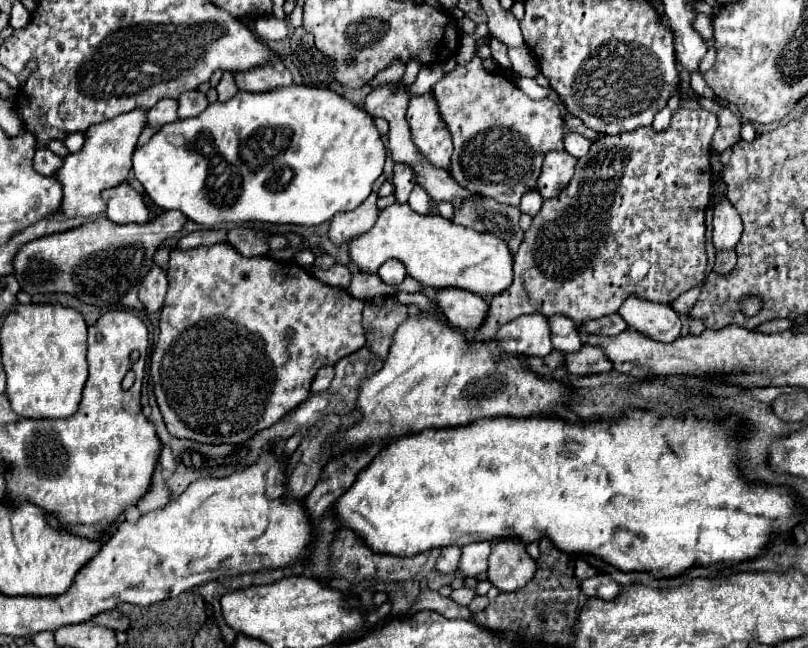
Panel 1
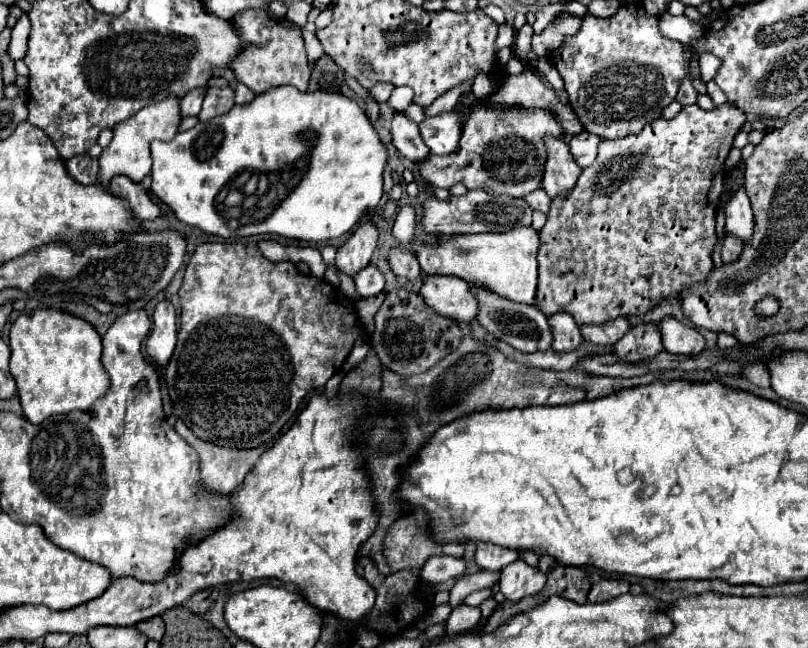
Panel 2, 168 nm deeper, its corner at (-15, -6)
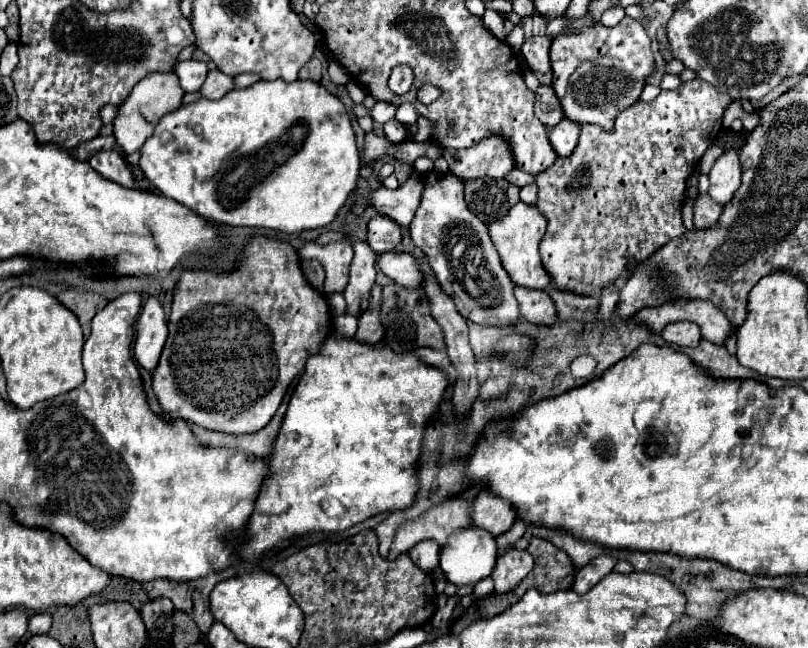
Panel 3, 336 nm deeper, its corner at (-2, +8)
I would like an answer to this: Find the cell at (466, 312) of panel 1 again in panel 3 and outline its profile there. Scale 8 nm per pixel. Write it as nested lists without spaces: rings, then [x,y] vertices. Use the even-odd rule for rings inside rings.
[[[381,253],[379,259],[379,269],[395,283],[403,287],[421,287],[423,285],[423,271],[419,267],[419,261],[409,255],[409,253]]]

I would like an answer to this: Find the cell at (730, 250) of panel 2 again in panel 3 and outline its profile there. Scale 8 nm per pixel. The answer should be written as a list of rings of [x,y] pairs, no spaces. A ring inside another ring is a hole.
[[[697,195],[695,197],[695,227],[697,229],[707,229],[707,227],[713,227],[715,221],[719,219],[721,215],[721,205],[711,201],[709,195]]]

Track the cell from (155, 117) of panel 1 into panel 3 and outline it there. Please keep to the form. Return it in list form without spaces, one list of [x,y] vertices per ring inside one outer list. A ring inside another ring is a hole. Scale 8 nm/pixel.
[[[183,61],[175,67],[175,73],[179,77],[179,83],[183,87],[185,93],[191,93],[191,91],[199,91],[205,77],[207,77],[207,63],[203,61]]]

